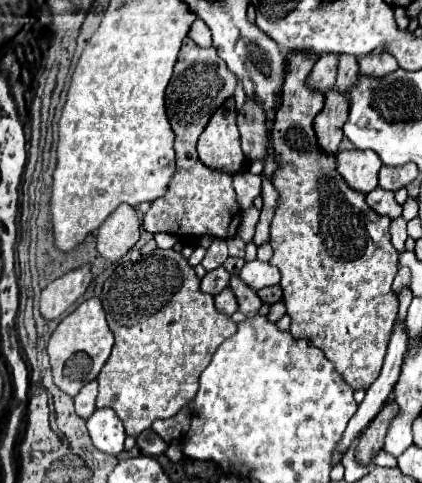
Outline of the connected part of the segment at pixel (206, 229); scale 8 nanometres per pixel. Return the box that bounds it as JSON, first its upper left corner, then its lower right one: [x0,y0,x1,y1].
[144,39,242,239]

